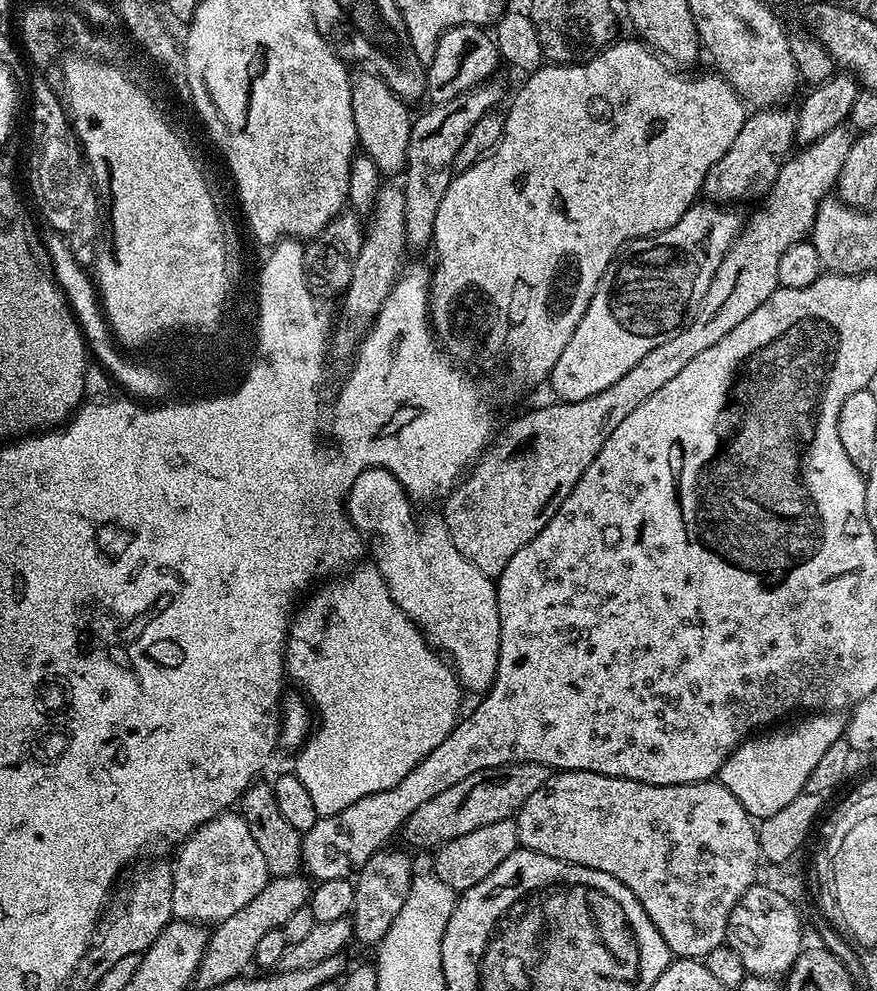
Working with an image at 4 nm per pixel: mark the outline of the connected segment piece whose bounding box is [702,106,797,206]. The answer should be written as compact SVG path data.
M792 106L761 108L753 111L753 116L752 113L745 115L738 138L730 142L730 150L726 150L726 154L722 154L706 174L702 192L709 201L724 206L729 203L727 200L746 199L755 188L760 194L767 193L778 178L781 164L794 148L797 109L788 107Z

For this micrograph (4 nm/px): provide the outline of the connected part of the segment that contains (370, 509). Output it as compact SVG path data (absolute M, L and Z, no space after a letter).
M367 468L350 486L346 497L346 516L353 528L370 541L370 556L380 571L390 596L398 607L428 637L428 643L439 650L456 669L460 683L477 694L483 694L496 680L500 658L500 611L493 577L482 574L470 558L462 558L452 540L452 531L439 515L416 517L413 501L394 474L384 468Z

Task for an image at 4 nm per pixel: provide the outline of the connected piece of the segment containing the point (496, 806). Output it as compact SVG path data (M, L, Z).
M538 762L508 764L504 768L486 768L478 774L470 774L470 778L462 778L462 782L458 782L458 786L450 786L448 790L442 790L442 794L430 798L430 802L422 802L422 806L418 806L418 810L414 810L414 814L410 814L410 818L406 818L402 837L404 836L405 842L409 844L409 846L407 845L409 849L432 848L431 850L439 850L443 844L448 844L456 838L462 838L462 834L470 834L470 830L478 830L478 826L490 826L490 822L513 819L526 802L526 798L530 798L530 794L534 794L534 790L542 787L548 781L549 775L549 768Z

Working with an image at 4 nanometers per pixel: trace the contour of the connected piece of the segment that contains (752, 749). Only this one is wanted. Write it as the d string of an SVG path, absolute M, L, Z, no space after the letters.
M821 711L805 716L808 716L805 720L789 728L776 726L745 740L733 750L719 770L719 783L724 784L726 790L730 790L757 821L765 820L770 814L778 814L782 806L794 802L794 798L804 791L810 770L814 770L822 754L826 754L826 750L845 735L846 720L839 712Z

